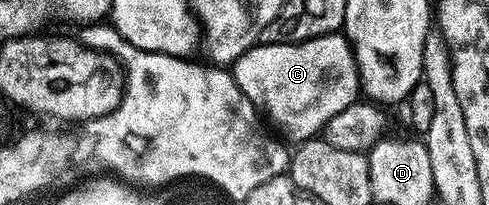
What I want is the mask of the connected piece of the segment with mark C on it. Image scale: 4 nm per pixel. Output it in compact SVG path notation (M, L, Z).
M340 33L301 43L260 43L242 53L230 70L257 112L265 111L295 141L319 136L330 117L338 117L361 94L352 47Z

